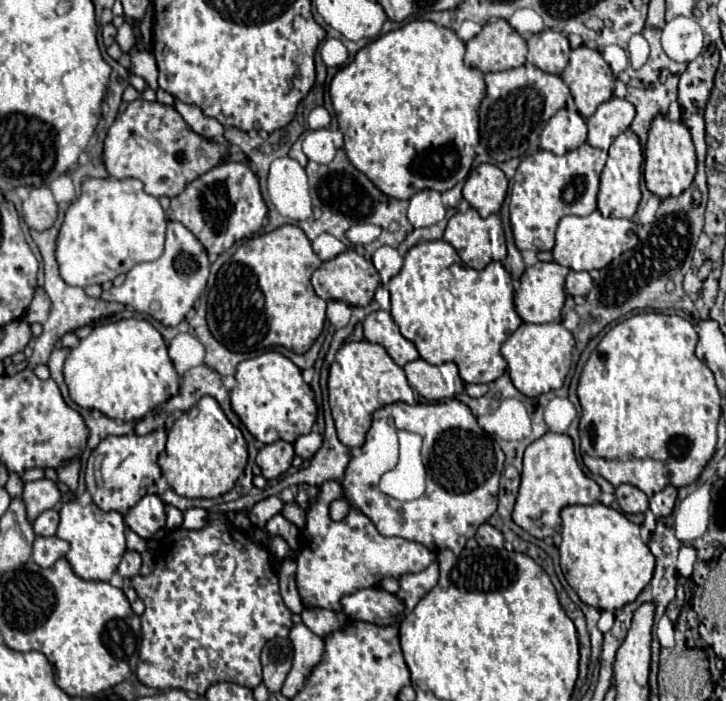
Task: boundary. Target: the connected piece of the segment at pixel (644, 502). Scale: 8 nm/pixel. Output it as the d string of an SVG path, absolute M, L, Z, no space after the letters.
M621 484L615 490L615 496L617 496L621 510L627 514L643 514L649 508L649 498L631 484Z

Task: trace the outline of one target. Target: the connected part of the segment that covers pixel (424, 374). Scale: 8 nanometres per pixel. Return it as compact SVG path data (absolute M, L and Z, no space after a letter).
M419 358L405 364L405 374L411 388L415 388L427 400L453 398L465 392L465 382L459 378L459 370L453 362L433 366Z

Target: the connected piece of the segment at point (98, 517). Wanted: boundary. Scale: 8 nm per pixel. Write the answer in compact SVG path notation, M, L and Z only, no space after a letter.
M67 502L61 508L61 522L57 536L71 544L67 560L73 572L83 580L111 580L115 574L127 546L125 546L125 522L119 512L103 512L95 504L81 506L77 502Z

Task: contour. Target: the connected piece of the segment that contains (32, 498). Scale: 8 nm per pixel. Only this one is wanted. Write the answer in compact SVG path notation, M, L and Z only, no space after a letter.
M41 478L37 482L25 484L21 498L27 508L27 520L33 522L41 512L57 506L57 502L61 500L61 492L57 490L55 482Z

